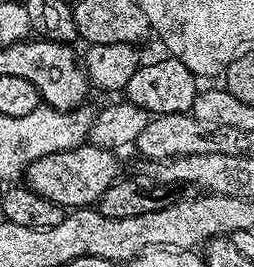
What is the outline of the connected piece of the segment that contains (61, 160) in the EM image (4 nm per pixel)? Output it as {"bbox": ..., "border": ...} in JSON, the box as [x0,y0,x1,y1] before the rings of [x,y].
{"bbox":[23,145,122,209],"border":[[[82,145],[75,149],[67,149],[63,153],[39,157],[39,161],[26,167],[23,179],[35,193],[55,201],[61,207],[89,209],[99,201],[99,197],[103,197],[103,193],[107,193],[107,189],[111,189],[111,185],[116,183],[122,174],[117,157],[114,152],[102,147]]]}

